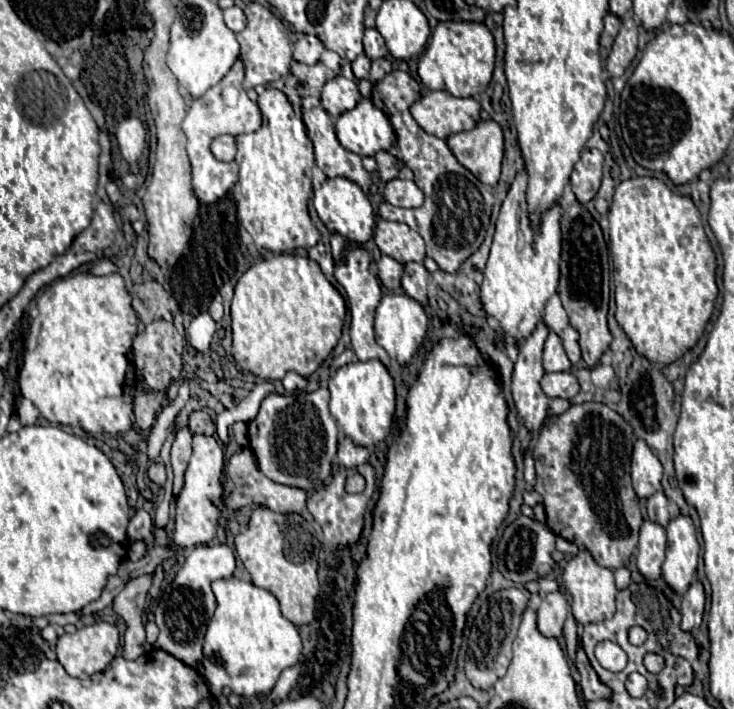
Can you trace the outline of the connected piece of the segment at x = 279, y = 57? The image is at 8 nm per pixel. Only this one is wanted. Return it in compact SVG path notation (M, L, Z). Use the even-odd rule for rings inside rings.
M250 2L244 8L244 14L248 18L248 24L236 36L240 42L240 60L244 62L246 68L246 82L250 86L258 86L282 78L284 74L290 72L290 62L292 62L292 48L284 32L284 24L258 2Z

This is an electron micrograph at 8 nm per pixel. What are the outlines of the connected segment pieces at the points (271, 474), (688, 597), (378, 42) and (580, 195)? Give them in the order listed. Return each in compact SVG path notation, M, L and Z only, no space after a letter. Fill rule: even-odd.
M318 388L310 394L270 394L254 420L248 422L250 450L264 476L278 484L312 490L314 484L326 480L338 448L338 428L328 412L328 390Z
M694 580L692 586L688 588L688 592L682 596L682 608L680 608L682 624L680 624L680 628L684 632L692 632L700 626L702 614L704 614L704 602L706 602L704 588L698 580Z
M368 28L364 32L364 52L370 60L388 58L388 50L384 48L384 40L382 40L380 32L376 32L376 28Z
M586 148L576 162L572 172L572 190L582 204L590 202L596 196L602 182L602 164L604 156L596 148Z

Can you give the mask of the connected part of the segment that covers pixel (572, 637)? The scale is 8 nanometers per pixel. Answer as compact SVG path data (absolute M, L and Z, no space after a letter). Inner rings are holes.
M568 614L566 624L564 624L564 640L566 640L568 658L576 664L576 622L574 622L572 614Z

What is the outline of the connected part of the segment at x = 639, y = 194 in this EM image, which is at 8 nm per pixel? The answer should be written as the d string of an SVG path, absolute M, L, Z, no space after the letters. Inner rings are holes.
M630 178L616 186L610 218L610 256L616 300L616 322L630 338L638 354L656 366L668 366L682 358L684 352L696 346L702 336L718 296L716 288L716 258L704 234L700 212L688 196L672 194L658 178Z

